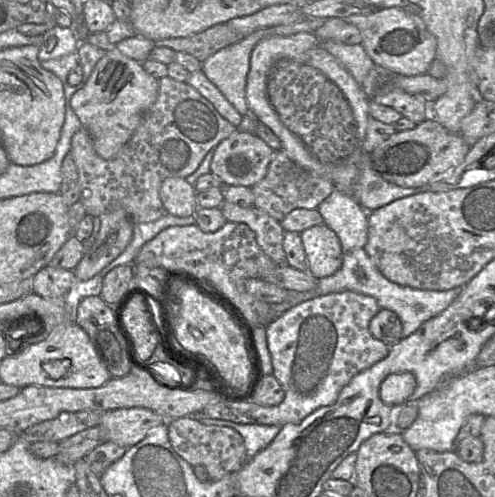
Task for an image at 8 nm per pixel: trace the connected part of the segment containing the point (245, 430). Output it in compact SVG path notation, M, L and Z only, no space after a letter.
M201 418L196 420L200 421L203 425L207 426L228 427L235 430L238 434L240 434L244 440L246 448L245 455L243 456L243 464L248 460L250 460L251 458L253 458L260 451L265 449L277 436L282 427L281 425L241 424L229 420L212 419L212 418Z

